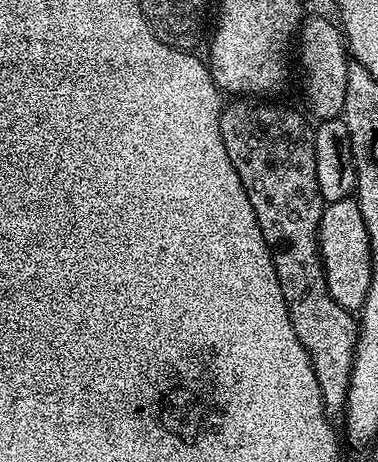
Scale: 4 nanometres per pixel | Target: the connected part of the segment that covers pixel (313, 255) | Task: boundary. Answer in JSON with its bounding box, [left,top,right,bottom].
[220,99,358,410]

